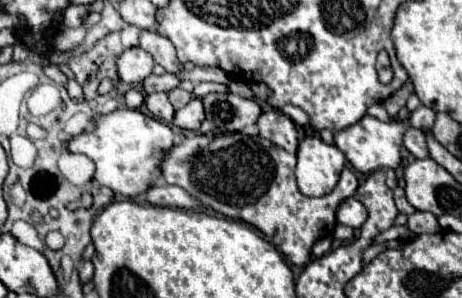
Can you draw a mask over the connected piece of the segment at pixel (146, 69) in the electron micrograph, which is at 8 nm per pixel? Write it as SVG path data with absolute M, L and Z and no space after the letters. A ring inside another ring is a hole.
M142 47L126 49L118 59L118 75L126 83L144 81L154 69L154 59Z

